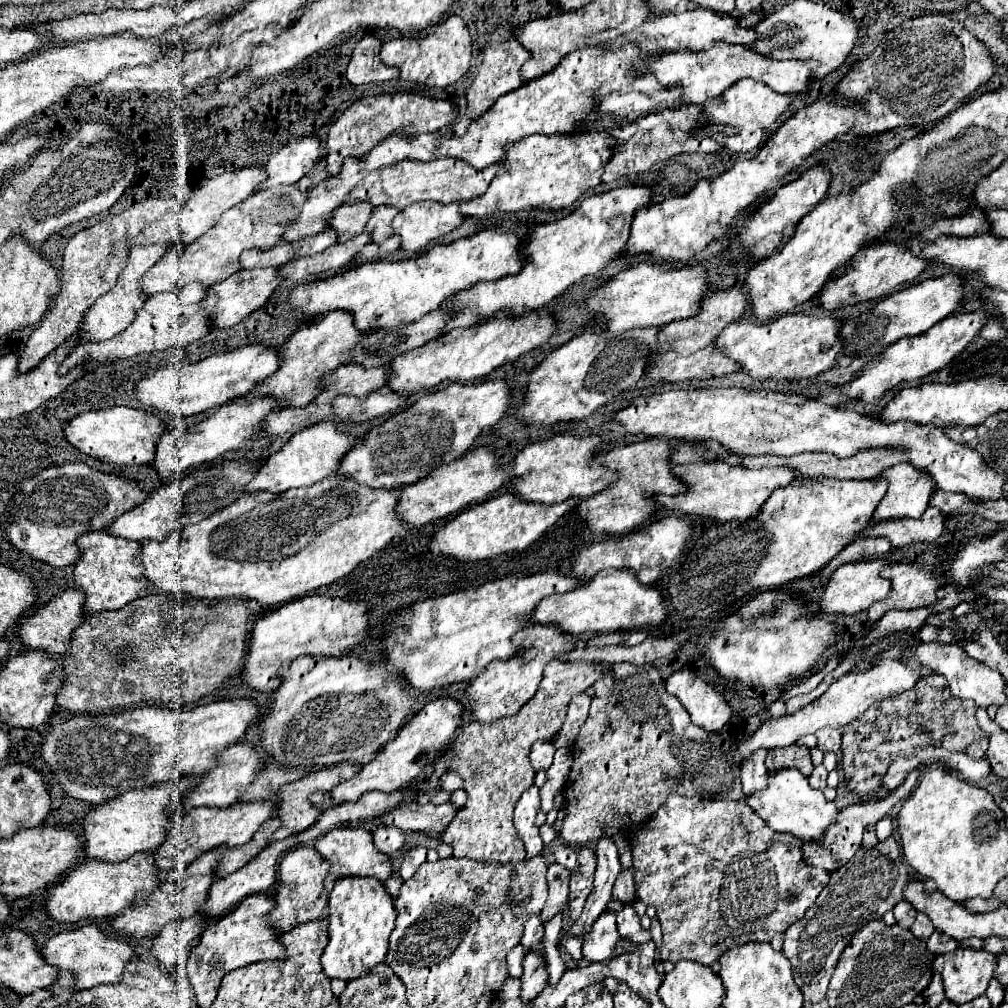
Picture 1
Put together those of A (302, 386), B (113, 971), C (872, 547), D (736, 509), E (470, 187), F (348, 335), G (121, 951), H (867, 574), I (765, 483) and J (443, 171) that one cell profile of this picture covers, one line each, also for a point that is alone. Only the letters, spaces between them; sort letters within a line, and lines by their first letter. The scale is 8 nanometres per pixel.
A F
B G
C
D I
E J
H

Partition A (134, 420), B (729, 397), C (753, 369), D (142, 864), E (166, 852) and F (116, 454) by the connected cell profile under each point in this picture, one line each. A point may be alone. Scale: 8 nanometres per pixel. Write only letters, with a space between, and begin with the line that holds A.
A F
B
C
D
E

